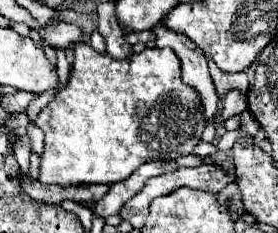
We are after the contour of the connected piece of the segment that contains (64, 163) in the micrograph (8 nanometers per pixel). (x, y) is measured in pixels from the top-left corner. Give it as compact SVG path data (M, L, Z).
M80 42L78 46L74 46L74 64L72 64L72 74L70 74L70 82L64 90L60 90L54 100L38 114L36 118L36 126L40 126L46 134L44 138L44 154L42 154L42 162L40 162L40 182L42 184L60 184L60 186L80 186L80 184L114 184L120 180L126 180L138 166L152 162L152 160L176 160L178 156L186 156L192 152L192 148L202 140L202 132L206 126L206 118L202 116L202 102L198 102L198 94L194 94L194 90L190 90L190 86L186 86L182 82L182 70L180 70L180 62L178 56L174 54L174 50L170 48L146 48L138 54L130 54L124 60L116 60L108 54L102 54L98 50L94 50L90 44Z

